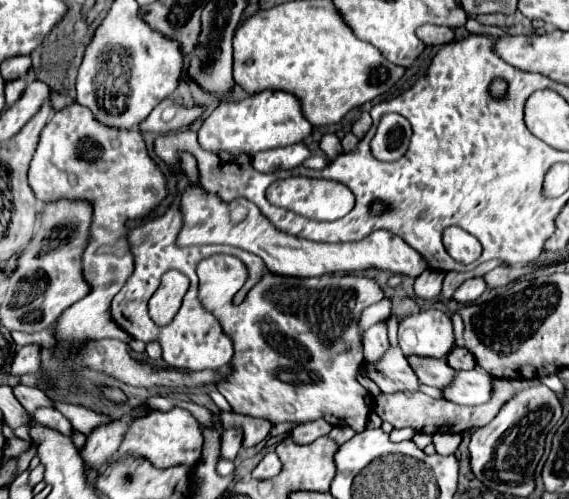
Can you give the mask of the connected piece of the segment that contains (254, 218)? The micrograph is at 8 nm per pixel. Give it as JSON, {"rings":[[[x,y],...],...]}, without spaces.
{"rings":[[[190,188],[182,194],[182,214],[184,214],[184,228],[178,236],[180,246],[232,244],[262,256],[268,270],[278,276],[310,278],[322,274],[350,274],[358,270],[378,268],[378,270],[388,270],[392,274],[406,274],[410,278],[418,278],[428,268],[420,252],[410,248],[400,236],[388,230],[376,230],[370,236],[350,244],[326,244],[326,242],[302,240],[298,236],[288,236],[286,232],[276,230],[270,224],[270,220],[262,216],[260,208],[244,198],[224,202],[218,200],[216,194],[206,194],[204,190]]]}

